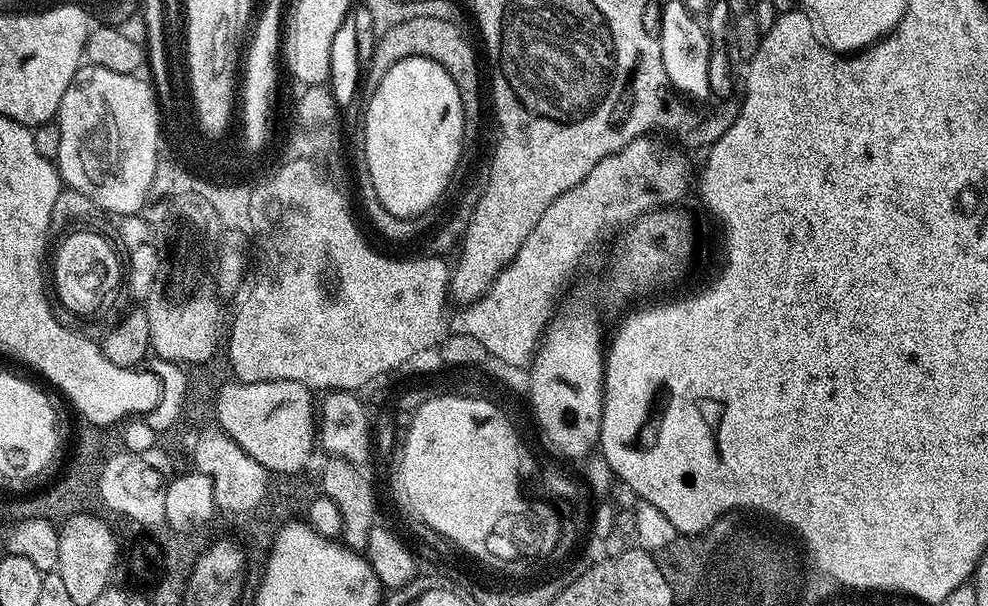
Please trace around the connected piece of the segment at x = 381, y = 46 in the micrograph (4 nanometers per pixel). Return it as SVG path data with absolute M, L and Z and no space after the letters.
M410 18L409 21L400 22L384 32L379 33L376 45L372 48L372 57L366 60L366 82L368 78L369 89L376 88L378 82L398 62L406 58L421 56L438 62L454 78L454 86L458 86L460 96L482 96L480 86L480 68L476 65L476 52L471 42L466 38L460 26L439 21L438 18Z

